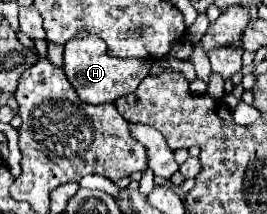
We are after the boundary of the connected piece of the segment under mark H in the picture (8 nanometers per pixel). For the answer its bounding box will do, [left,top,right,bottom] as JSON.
[64,34,150,104]

